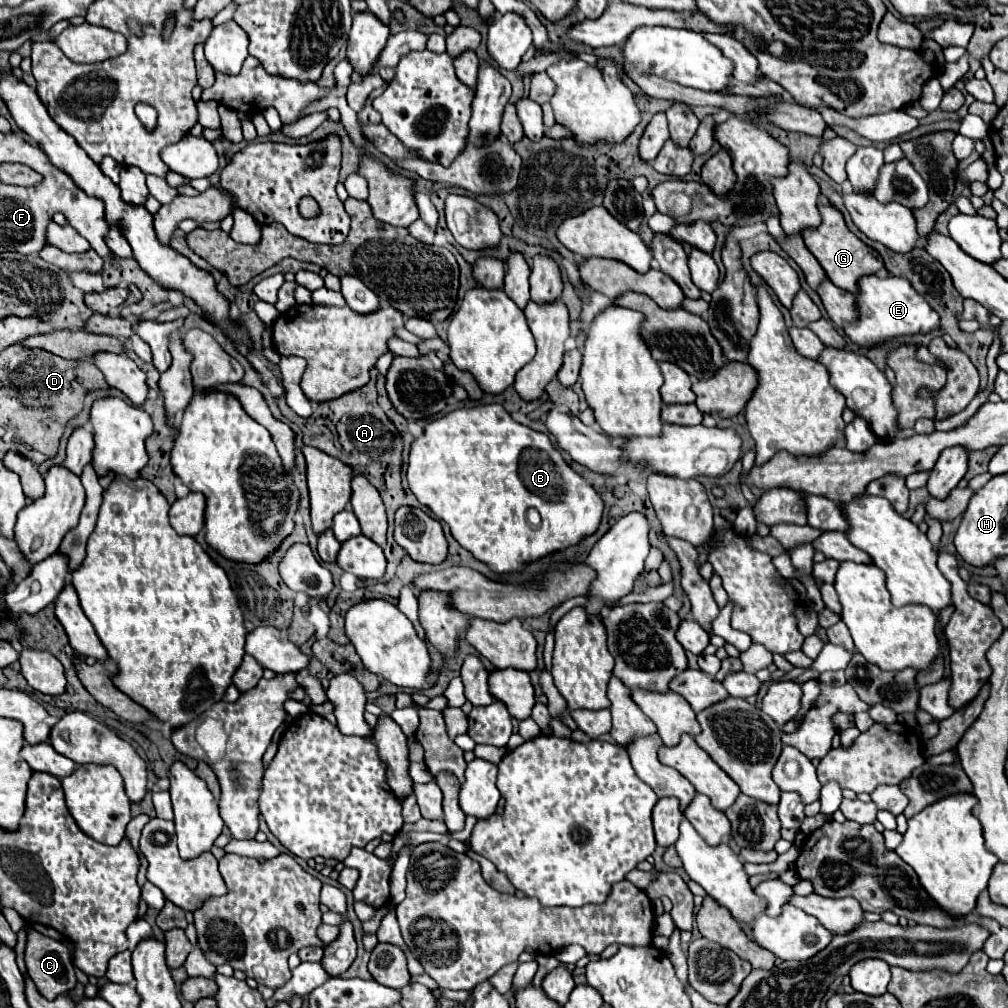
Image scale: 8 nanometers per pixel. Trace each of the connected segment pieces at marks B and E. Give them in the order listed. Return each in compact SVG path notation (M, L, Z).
M497 403L493 405L479 405L473 409L457 409L451 411L445 417L439 417L431 423L427 423L425 433L413 441L411 445L411 453L409 453L409 469L407 469L407 481L409 481L409 489L413 491L413 495L417 497L417 501L425 507L429 507L441 521L445 521L451 529L453 539L467 549L477 561L483 561L493 573L497 575L507 575L507 573L521 573L523 565L537 561L541 557L547 557L549 553L555 551L563 551L571 545L577 545L581 539L593 535L601 523L601 513L603 513L603 499L601 495L591 487L591 483L587 483L579 473L575 473L565 459L561 457L561 453L555 449L555 445L549 441L549 437L545 433L533 431L517 421L511 419L511 415Z
M895 275L861 277L859 291L855 295L855 305L857 305L857 321L845 323L843 329L847 337L859 345L875 345L891 337L931 333L935 327L939 327L939 315L929 307L929 303L925 303L925 299L903 277L895 277Z

